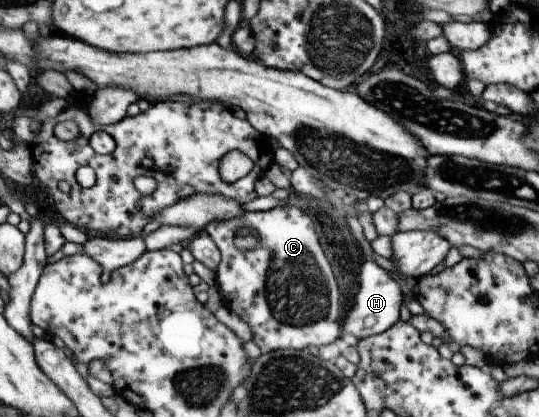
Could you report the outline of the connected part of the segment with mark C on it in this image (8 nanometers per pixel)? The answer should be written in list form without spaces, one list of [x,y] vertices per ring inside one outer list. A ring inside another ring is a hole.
[[[285,204],[267,211],[247,212],[235,219],[211,221],[204,229],[217,244],[221,253],[221,263],[215,271],[216,285],[225,299],[224,307],[235,311],[252,331],[252,340],[259,346],[267,346],[269,351],[304,350],[315,345],[321,347],[333,343],[341,337],[341,305],[337,279],[331,264],[323,253],[311,217],[303,209]],[[241,227],[249,227],[259,233],[259,245],[250,251],[235,247],[235,233]]]

